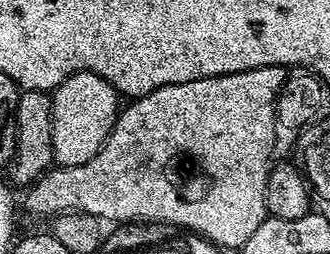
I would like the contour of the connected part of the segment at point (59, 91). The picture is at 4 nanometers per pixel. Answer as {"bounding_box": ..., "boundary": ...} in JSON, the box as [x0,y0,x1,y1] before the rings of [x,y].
{"bounding_box":[51,72,118,168],"boundary":[[[79,72],[66,78],[51,93],[52,98],[52,158],[61,168],[82,166],[98,154],[106,142],[118,115],[118,93],[93,72]]]}

